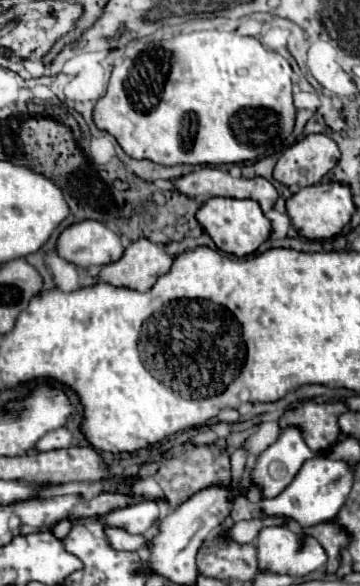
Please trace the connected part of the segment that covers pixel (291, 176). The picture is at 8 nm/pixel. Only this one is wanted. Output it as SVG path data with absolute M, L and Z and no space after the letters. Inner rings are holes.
M307 135L289 147L273 169L273 179L287 187L309 187L339 163L339 147L327 135Z

